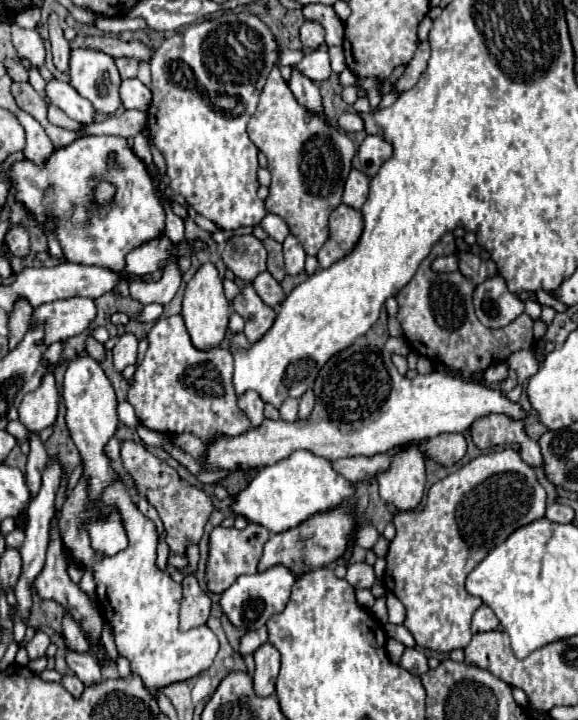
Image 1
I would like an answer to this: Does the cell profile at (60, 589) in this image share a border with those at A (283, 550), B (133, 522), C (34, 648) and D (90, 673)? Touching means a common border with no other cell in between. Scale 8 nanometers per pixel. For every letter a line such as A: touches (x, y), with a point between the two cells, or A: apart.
A: apart
B: touches (59, 533)
C: apart
D: touches (96, 660)

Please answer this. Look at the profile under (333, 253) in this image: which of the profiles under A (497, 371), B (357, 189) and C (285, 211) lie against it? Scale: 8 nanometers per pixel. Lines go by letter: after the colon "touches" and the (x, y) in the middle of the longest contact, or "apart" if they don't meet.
A: apart
B: touches (350, 206)
C: touches (327, 229)

